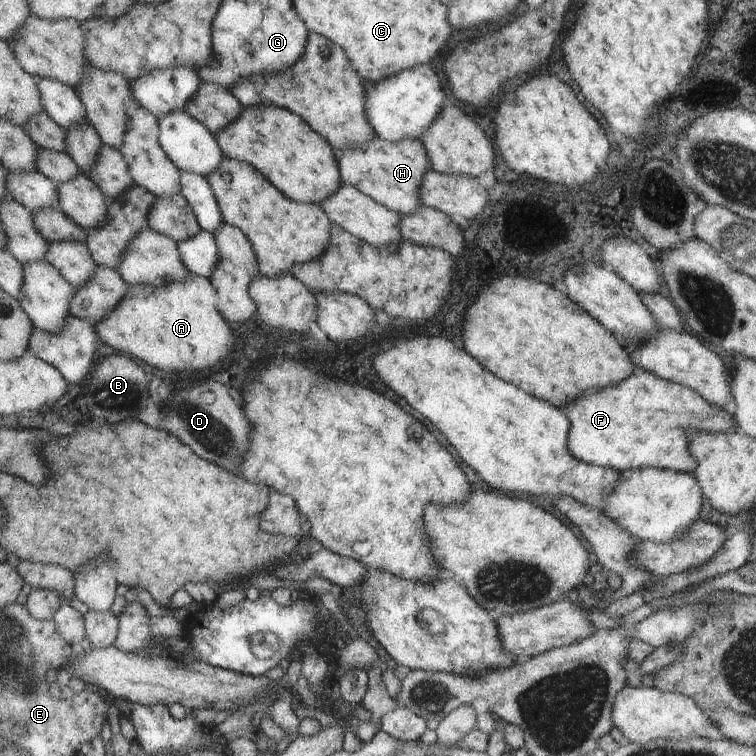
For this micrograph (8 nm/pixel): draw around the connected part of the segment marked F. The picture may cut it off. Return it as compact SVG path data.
M643 371L631 374L629 378L621 380L619 384L595 388L589 392L583 392L577 396L577 400L557 406L569 420L569 432L567 432L567 452L584 464L609 468L615 472L625 472L636 468L652 468L656 470L670 470L676 473L690 472L692 474L697 466L693 456L689 453L689 444L685 438L687 430L697 432L737 432L737 422L732 414L725 410L705 402L697 392L679 384L663 380Z

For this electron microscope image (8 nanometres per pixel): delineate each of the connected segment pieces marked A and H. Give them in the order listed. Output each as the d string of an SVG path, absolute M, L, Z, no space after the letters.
M195 274L160 287L144 284L129 285L125 298L98 323L94 323L95 330L101 342L119 352L126 352L134 358L143 360L149 366L164 371L172 370L178 374L184 374L187 370L195 371L203 370L203 368L207 370L221 360L225 362L235 344L235 336L237 336L235 332L229 330L227 325L230 322L217 308L217 302L219 302L219 296L212 281Z
M377 135L363 149L334 148L334 152L340 165L343 183L353 185L359 192L373 197L373 200L379 204L401 215L413 214L417 212L419 206L423 205L421 186L423 186L425 174L433 168L431 168L429 152L420 140L407 138L394 144Z

